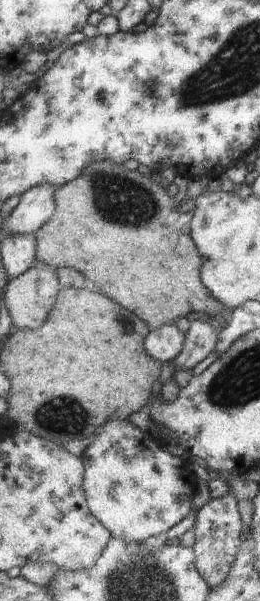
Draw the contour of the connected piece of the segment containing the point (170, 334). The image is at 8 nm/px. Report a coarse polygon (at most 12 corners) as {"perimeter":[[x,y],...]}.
{"perimeter":[[175,324],[155,328],[145,348],[158,362],[173,363],[186,334]]}

